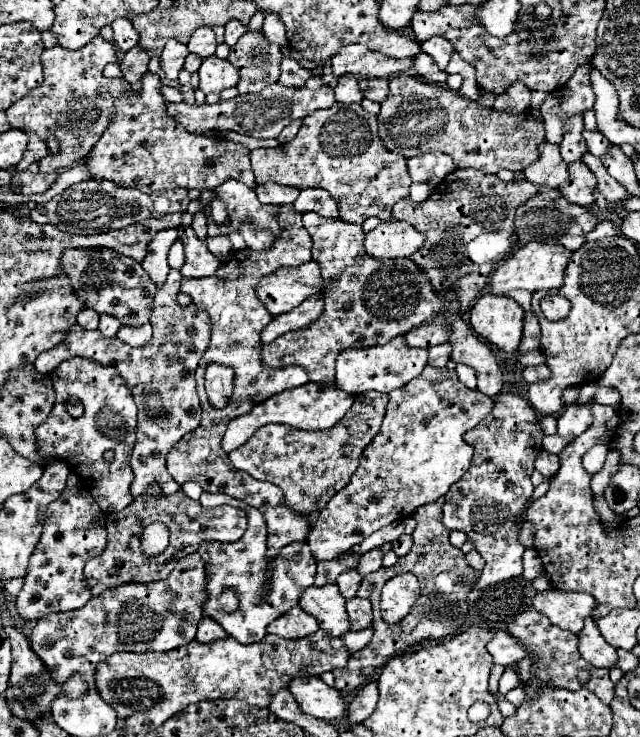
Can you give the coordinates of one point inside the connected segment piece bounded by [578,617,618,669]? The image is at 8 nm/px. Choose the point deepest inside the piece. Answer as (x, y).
(593, 647)

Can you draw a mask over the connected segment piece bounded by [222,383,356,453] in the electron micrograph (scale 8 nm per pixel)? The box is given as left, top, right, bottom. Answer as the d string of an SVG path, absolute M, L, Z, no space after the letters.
M306 383L302 387L282 391L282 395L278 393L274 397L266 399L264 403L258 403L250 413L232 419L224 433L222 449L226 453L230 453L230 451L242 447L254 435L254 431L266 423L286 423L286 425L292 425L298 429L330 429L346 415L346 411L352 407L354 399L356 397L352 393L346 393L338 387L326 387L322 383Z

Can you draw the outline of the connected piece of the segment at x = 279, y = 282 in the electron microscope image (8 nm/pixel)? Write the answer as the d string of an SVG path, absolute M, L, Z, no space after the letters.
M308 261L298 269L276 269L276 273L266 275L256 289L256 295L262 305L268 307L270 313L276 317L292 311L302 301L320 291L320 267L316 261Z

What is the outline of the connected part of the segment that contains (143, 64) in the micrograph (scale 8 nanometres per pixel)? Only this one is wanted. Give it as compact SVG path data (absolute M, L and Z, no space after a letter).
M136 45L125 53L120 64L124 79L130 83L132 89L137 93L141 90L141 77L148 72L148 63L149 56L139 45Z

